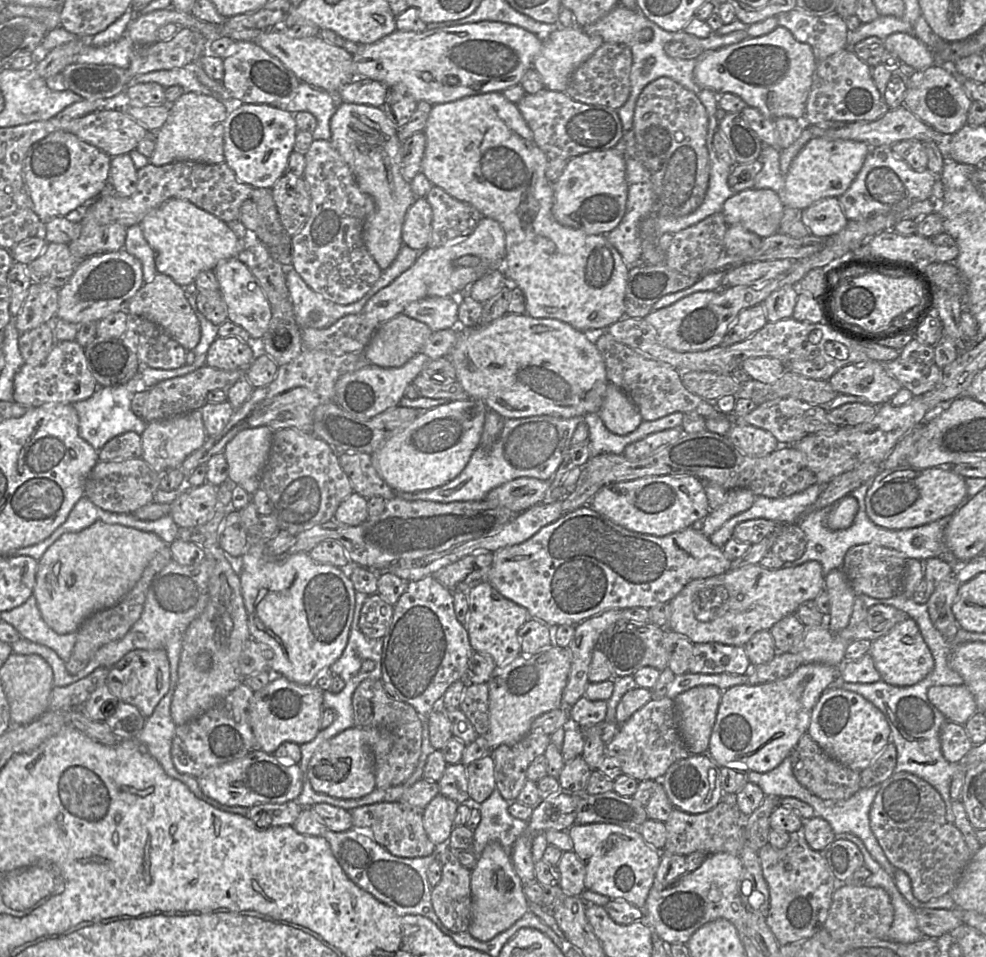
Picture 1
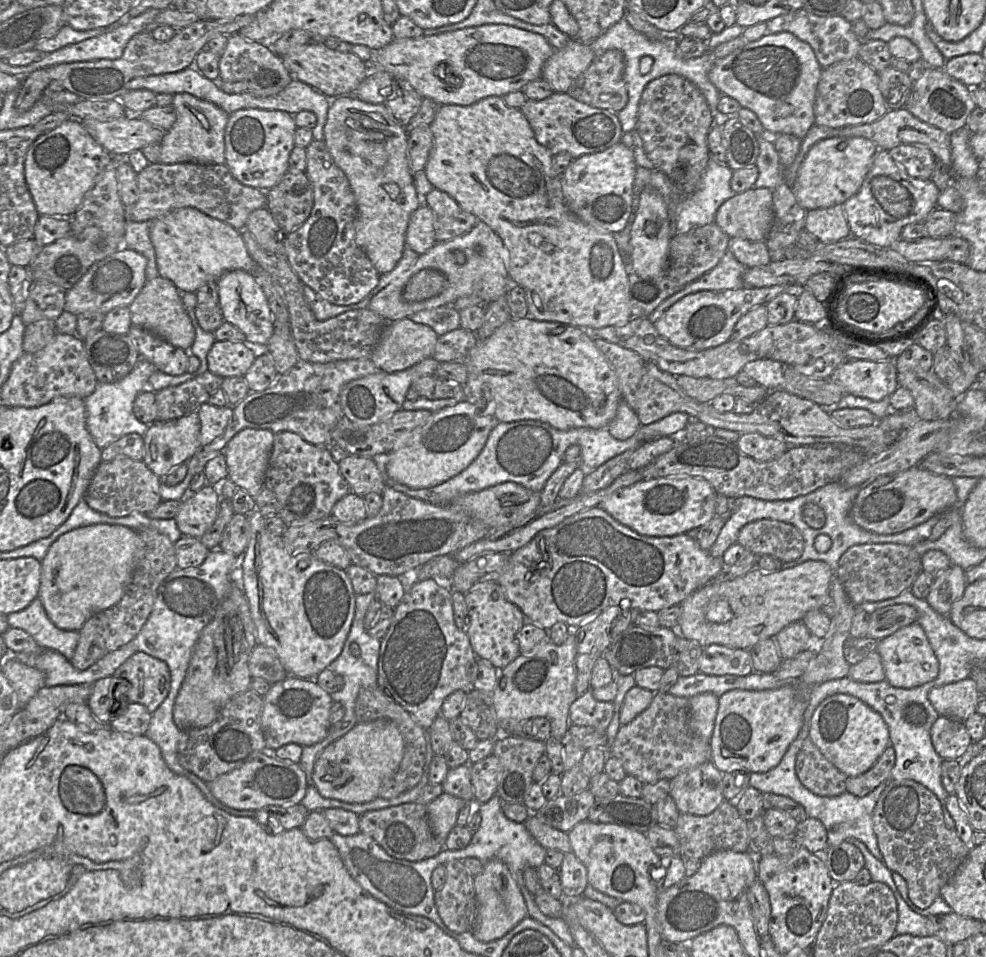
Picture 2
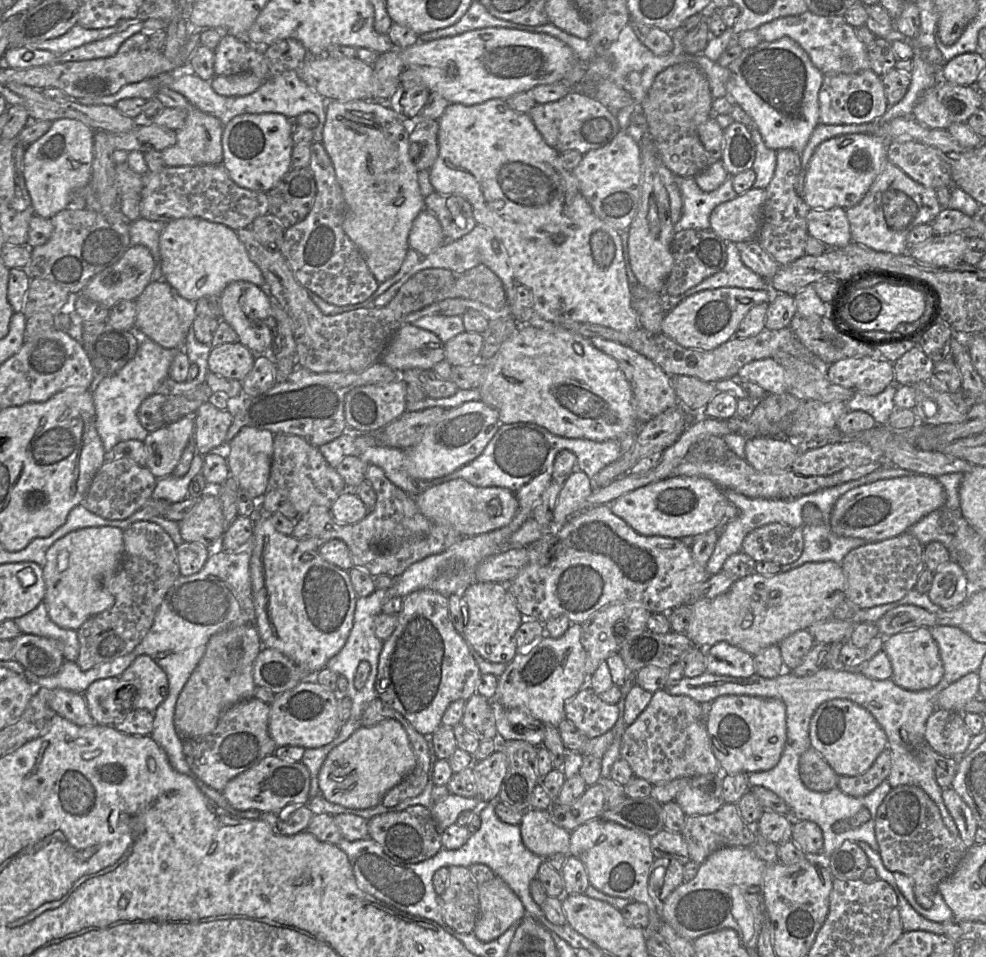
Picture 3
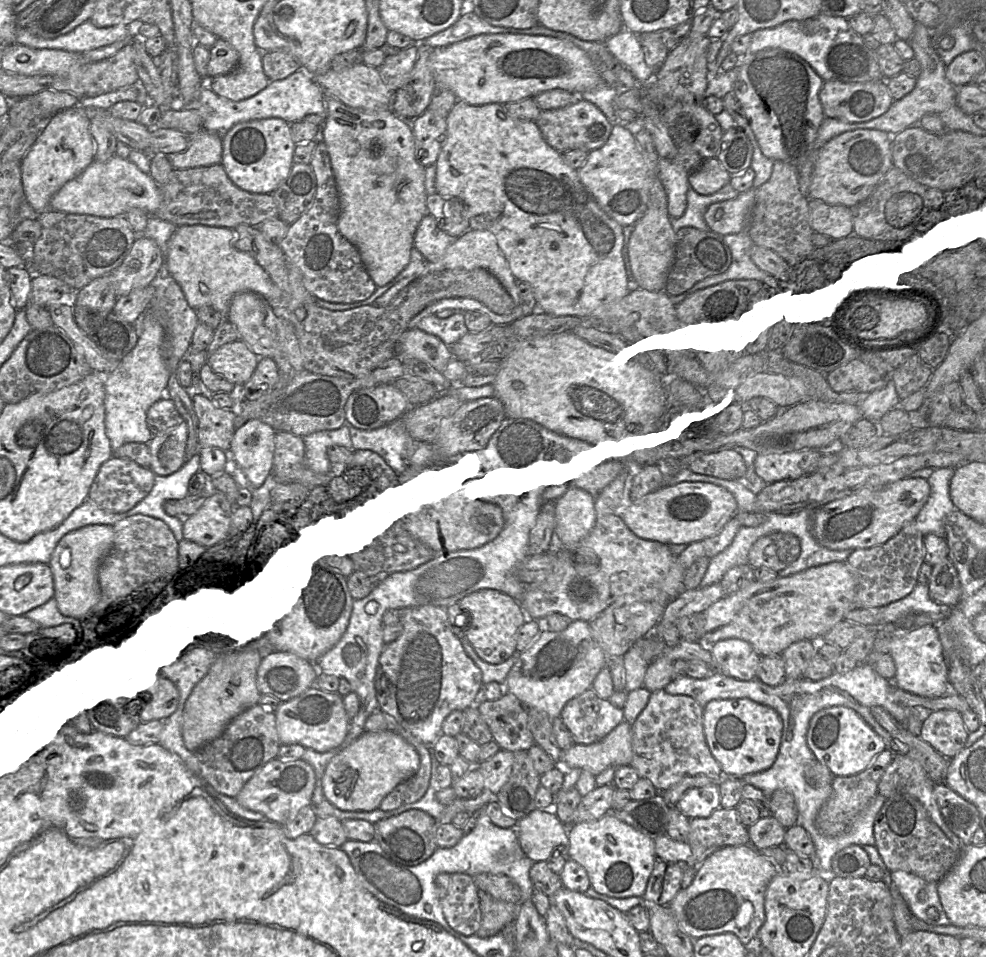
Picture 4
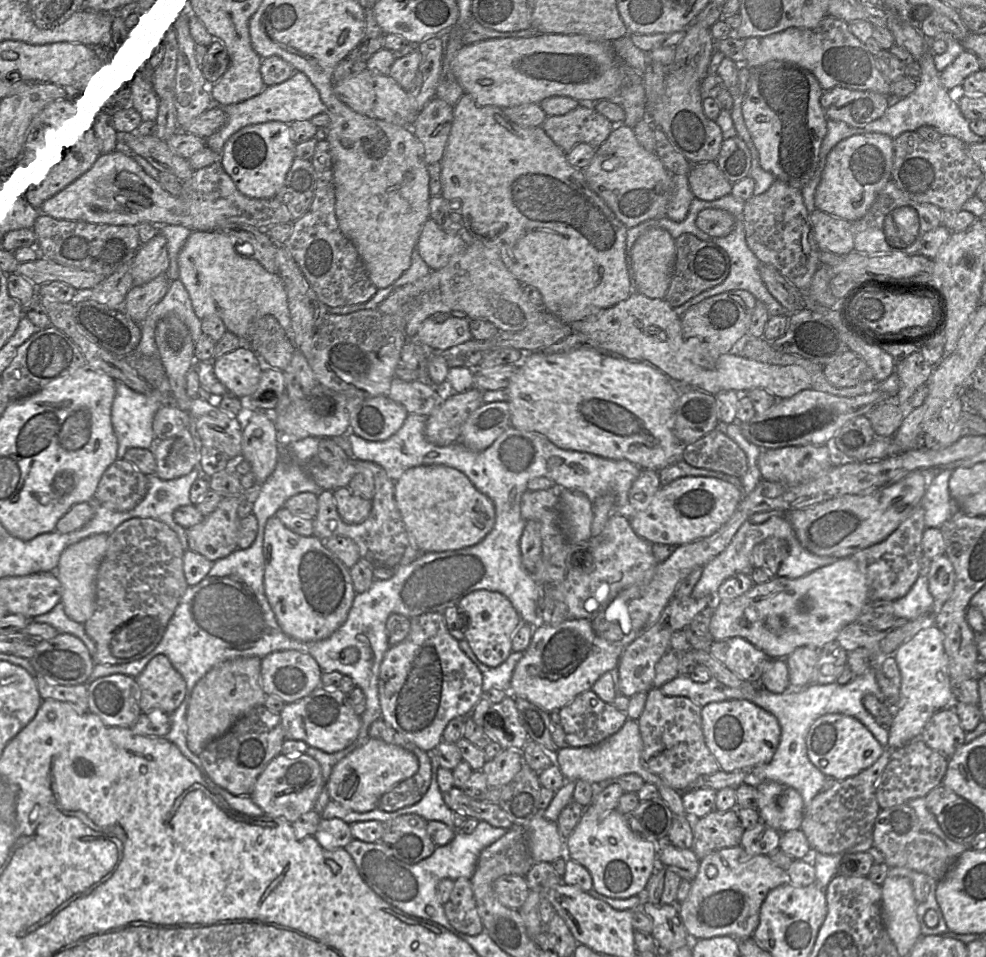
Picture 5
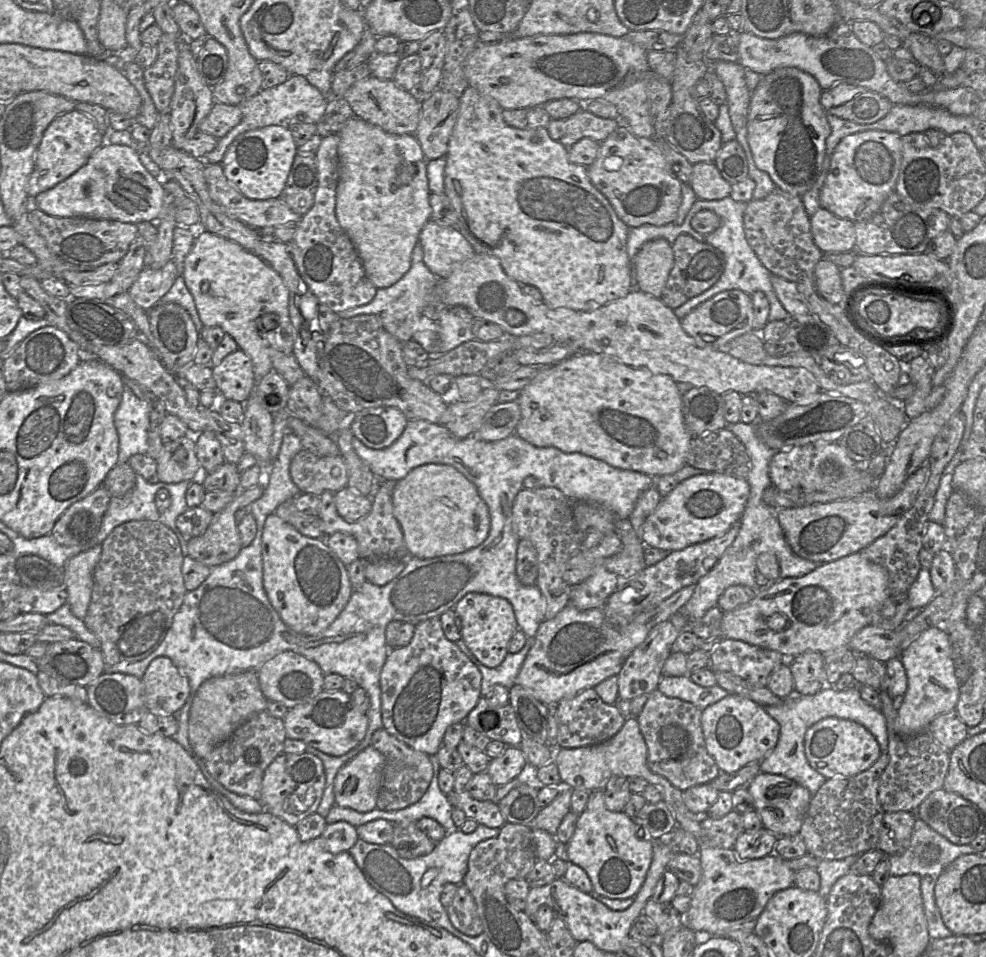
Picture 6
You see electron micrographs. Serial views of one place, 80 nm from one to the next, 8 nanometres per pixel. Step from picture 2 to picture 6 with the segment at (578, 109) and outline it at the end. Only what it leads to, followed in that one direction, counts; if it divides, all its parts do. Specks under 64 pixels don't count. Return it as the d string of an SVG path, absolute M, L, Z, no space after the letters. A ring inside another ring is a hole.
M580 109L564 119L551 119L546 127L550 137L570 148L582 138L603 142L619 126L619 119L606 119Z

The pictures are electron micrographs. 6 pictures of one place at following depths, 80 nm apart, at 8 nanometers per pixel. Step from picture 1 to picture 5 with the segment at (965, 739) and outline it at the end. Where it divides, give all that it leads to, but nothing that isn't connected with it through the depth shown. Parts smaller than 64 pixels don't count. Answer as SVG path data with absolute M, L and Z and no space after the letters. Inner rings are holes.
M942 709L929 719L919 738L930 748L951 757L965 744L965 735L966 731L955 710Z

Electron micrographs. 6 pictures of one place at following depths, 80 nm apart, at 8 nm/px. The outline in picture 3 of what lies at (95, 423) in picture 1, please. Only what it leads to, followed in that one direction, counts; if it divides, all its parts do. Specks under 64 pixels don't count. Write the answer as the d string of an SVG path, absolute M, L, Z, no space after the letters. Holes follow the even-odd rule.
M140 336L135 356L116 374L97 379L92 388L92 397L96 429L106 452L123 441L146 439L149 432L139 422L138 409L147 397L157 393L157 388L169 377L170 365L179 350L164 348L147 336Z

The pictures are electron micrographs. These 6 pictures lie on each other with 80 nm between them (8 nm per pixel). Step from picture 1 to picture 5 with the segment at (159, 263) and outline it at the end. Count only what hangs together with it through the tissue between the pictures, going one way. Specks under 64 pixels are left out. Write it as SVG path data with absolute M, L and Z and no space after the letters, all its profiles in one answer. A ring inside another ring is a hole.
M193 231L178 255L179 279L189 293L193 310L202 320L210 316L222 319L226 329L249 346L249 328L253 322L266 315L277 319L287 334L291 333L290 312L284 282L279 274L268 272L256 259L240 255L235 248L239 241L219 231Z

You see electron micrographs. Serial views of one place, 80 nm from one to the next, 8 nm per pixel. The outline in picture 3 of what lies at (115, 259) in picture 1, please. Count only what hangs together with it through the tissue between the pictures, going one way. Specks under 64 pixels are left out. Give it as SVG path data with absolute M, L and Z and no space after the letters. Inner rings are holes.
M143 245L130 246L116 263L96 274L80 294L111 309L120 301L136 300L151 282L154 268L155 261L147 247Z

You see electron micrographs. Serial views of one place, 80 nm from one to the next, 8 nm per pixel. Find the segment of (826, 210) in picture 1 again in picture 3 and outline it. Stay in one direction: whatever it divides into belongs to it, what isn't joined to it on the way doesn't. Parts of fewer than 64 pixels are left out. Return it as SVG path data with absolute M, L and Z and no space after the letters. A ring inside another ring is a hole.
M809 209L807 229L810 236L815 237L828 248L843 248L852 242L847 209Z

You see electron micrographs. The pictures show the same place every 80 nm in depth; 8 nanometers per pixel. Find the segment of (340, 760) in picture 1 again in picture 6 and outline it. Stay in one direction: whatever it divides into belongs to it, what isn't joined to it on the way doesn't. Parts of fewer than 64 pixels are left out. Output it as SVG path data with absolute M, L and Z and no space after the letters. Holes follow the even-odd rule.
M372 745L342 766L334 781L335 804L366 813L376 809L384 756Z

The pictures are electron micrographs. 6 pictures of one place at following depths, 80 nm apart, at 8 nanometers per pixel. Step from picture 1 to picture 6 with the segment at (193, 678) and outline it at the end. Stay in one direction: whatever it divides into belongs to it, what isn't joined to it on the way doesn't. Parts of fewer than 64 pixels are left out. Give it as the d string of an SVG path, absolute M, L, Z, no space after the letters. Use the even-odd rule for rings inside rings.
M258 670L212 677L204 681L196 691L189 713L188 734L193 754L202 760L226 740L252 715L267 710L268 700L263 695Z

